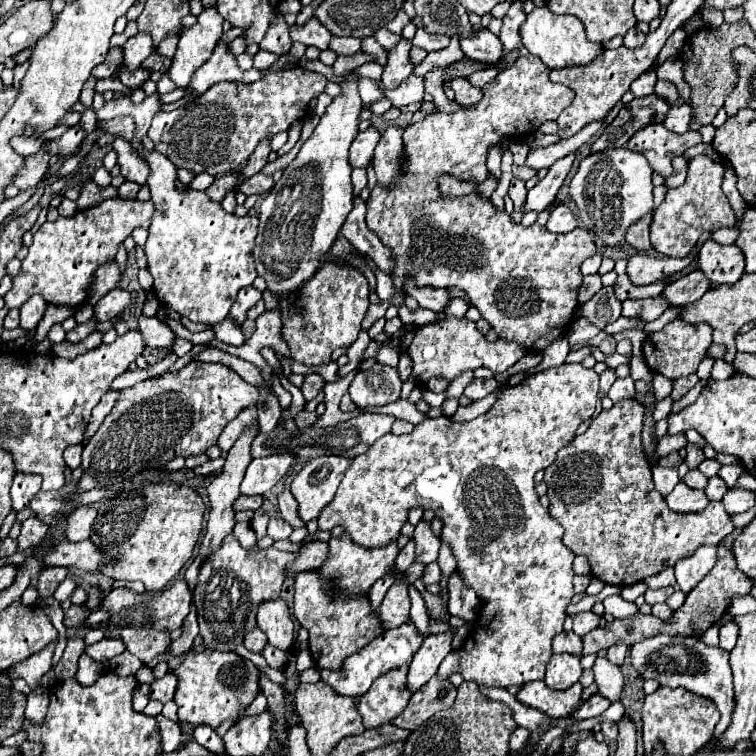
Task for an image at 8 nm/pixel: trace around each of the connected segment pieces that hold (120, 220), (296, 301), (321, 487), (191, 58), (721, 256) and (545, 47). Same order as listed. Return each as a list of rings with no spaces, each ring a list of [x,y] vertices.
[[[129,198],[103,200],[87,210],[77,210],[71,218],[59,216],[57,222],[45,222],[35,234],[21,272],[13,278],[13,288],[5,294],[7,308],[21,308],[31,296],[39,294],[53,306],[81,308],[89,300],[89,288],[95,272],[115,260],[119,244],[137,228],[149,228],[153,218],[153,202]]]
[[[335,262],[323,264],[291,300],[283,318],[283,340],[291,350],[291,358],[309,368],[329,364],[333,350],[351,346],[357,340],[369,304],[369,284],[357,268]]]
[[[319,456],[319,458],[313,458],[309,462],[303,464],[303,468],[297,472],[297,476],[293,478],[291,482],[291,492],[295,496],[295,500],[299,502],[299,516],[309,522],[313,518],[319,516],[321,508],[327,506],[333,498],[335,498],[335,492],[337,492],[337,486],[341,482],[341,478],[345,476],[347,468],[351,466],[353,460],[345,458],[345,456]]]
[[[207,8],[199,14],[199,22],[193,28],[185,28],[179,36],[179,46],[173,56],[173,64],[169,68],[169,78],[175,82],[175,86],[185,88],[189,86],[195,70],[203,66],[215,46],[219,36],[223,34],[223,18],[217,14],[215,8]]]
[[[707,240],[699,250],[699,270],[709,278],[713,288],[721,284],[733,284],[743,276],[745,256],[735,244],[721,246],[715,240]]]
[[[547,6],[535,8],[531,14],[527,14],[527,20],[521,26],[521,40],[523,46],[547,68],[565,68],[565,66],[585,66],[591,64],[599,54],[605,52],[605,48],[597,42],[591,42],[585,36],[585,26],[577,16],[559,16],[553,14]]]

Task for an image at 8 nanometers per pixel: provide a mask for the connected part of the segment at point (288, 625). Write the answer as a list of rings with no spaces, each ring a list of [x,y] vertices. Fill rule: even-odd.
[[[269,600],[259,606],[257,626],[267,634],[269,644],[279,650],[289,650],[293,644],[293,620],[285,600]]]

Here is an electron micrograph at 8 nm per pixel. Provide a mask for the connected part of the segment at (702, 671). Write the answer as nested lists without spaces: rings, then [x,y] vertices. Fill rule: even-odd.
[[[657,634],[655,638],[647,638],[639,644],[633,644],[629,650],[629,660],[633,668],[645,676],[657,680],[661,686],[669,688],[685,688],[693,694],[713,698],[717,710],[721,714],[719,724],[715,726],[715,738],[719,738],[729,726],[729,714],[733,710],[733,682],[729,670],[729,652],[723,648],[711,648],[695,638],[671,638],[667,634]]]

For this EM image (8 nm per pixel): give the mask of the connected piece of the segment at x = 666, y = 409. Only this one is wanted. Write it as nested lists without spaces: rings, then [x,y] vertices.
[[[671,396],[666,397],[660,402],[657,402],[653,413],[654,420],[657,422],[659,420],[667,418],[671,411],[672,404],[673,400]]]

